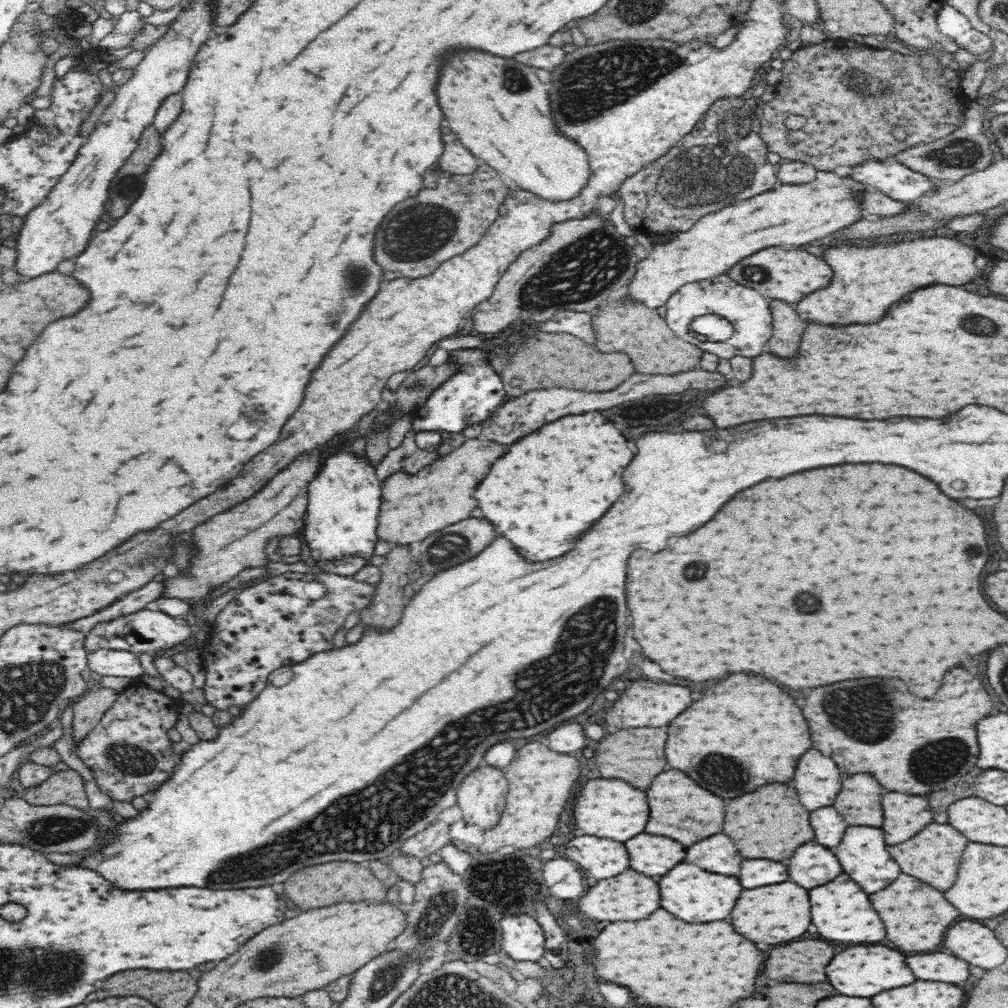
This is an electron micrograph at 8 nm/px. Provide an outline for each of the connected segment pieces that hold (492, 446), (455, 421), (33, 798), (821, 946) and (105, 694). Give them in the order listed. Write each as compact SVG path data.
M478 437L466 438L458 448L443 457L439 457L429 466L421 468L414 476L408 476L401 470L388 476L381 488L382 502L377 529L378 538L390 544L410 544L414 540L428 538L432 532L440 531L442 528L446 528L448 524L456 524L456 522L470 518L470 512L476 508L476 500L470 494L472 488L476 488L476 484L488 474L490 464L496 458L500 458L504 452L506 452L506 448L494 440Z
M484 347L456 349L449 354L456 356L460 362L460 372L432 392L432 396L423 408L416 410L412 416L414 434L418 432L462 432L466 427L482 424L500 407L505 390L498 373L490 367L488 354Z
M72 769L53 773L51 778L40 786L28 788L23 798L36 806L69 804L83 809L89 807L86 782L78 772Z
M798 940L774 948L766 962L764 974L780 982L816 984L826 980L824 968L834 956L834 946L820 940Z
M108 687L100 690L90 689L88 693L72 703L72 746L75 751L88 732L92 732L104 714L110 710L118 694L119 692Z

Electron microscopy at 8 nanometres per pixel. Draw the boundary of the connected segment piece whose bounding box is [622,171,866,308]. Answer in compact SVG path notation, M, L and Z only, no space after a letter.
M817 171L816 178L812 182L798 185L784 184L778 190L766 191L739 200L722 210L701 216L686 232L674 232L668 242L653 245L651 250L647 251L646 258L637 260L636 270L630 282L626 284L626 294L622 300L642 302L648 308L660 308L668 302L668 298L680 290L680 287L728 273L735 264L747 259L748 256L755 255L756 252L770 247L781 247L780 244L800 246L818 238L826 238L838 228L858 220L860 216L858 210L861 210L861 208L856 208L855 192L858 189L866 189L866 187L847 177L836 175L832 171Z

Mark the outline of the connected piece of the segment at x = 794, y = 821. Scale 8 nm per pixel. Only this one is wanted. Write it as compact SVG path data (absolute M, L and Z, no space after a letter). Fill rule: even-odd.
M774 782L758 788L752 794L728 802L724 834L732 838L744 858L764 856L768 860L784 860L790 858L798 846L814 840L814 832L808 824L808 814L810 812L798 802L794 788Z

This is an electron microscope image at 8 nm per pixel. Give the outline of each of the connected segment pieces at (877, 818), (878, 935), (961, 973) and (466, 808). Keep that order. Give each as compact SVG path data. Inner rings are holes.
M856 774L844 780L844 786L834 802L834 808L852 826L880 828L882 816L882 786L870 774Z
M842 874L832 882L828 882L826 886L812 888L808 894L812 904L812 924L816 926L816 932L822 938L834 942L852 942L852 944L874 944L884 940L882 920L870 908L866 894L848 876Z
M942 952L936 954L922 954L922 956L908 956L904 960L908 968L914 972L920 980L932 980L932 982L962 982L968 978L966 962Z
M490 764L478 766L468 773L456 790L462 819L490 830L503 812L508 780L500 768Z

